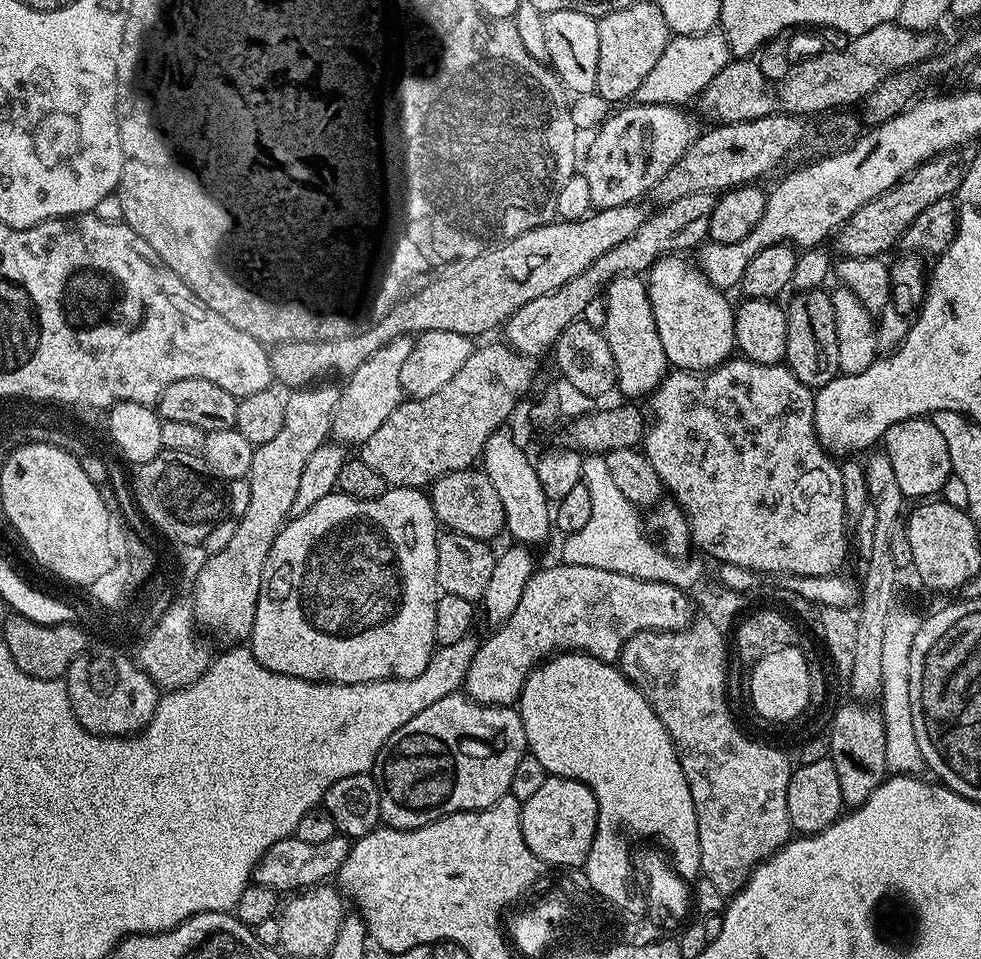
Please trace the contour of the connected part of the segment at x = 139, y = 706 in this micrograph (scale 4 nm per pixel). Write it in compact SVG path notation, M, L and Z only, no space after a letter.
M79 656L68 668L66 683L78 722L97 738L131 736L142 731L154 718L162 695L135 659L124 656Z

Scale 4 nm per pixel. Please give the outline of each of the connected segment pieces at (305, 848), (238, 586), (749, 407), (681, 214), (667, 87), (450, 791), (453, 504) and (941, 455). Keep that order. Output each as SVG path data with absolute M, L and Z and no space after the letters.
M339 834L332 836L330 842L302 842L296 835L287 836L282 842L274 842L252 871L252 880L262 887L272 888L279 894L295 894L305 888L331 881L346 862L350 840Z
M320 382L287 393L286 418L282 421L282 430L278 430L278 435L270 438L270 442L259 445L252 454L252 465L246 477L250 482L250 506L246 506L246 514L236 520L234 538L230 538L228 545L218 550L218 554L208 556L196 576L194 615L199 627L203 631L205 628L213 632L224 646L236 646L251 637L264 563L270 554L270 546L274 546L274 538L278 538L280 529L290 519L290 506L294 506L294 498L298 498L298 485L302 479L302 469L306 466L306 458L310 458L310 454L314 454L314 450L318 450L318 446L322 446L332 436L332 419L340 401L340 388L328 383Z
M729 358L723 364L719 364L717 368L709 368L706 372L685 372L683 370L669 371L659 386L657 386L650 397L652 403L652 412L656 417L651 417L650 423L647 425L644 438L642 441L642 451L647 456L648 461L654 466L654 470L658 470L658 478L661 485L665 489L672 491L671 499L679 504L684 515L688 517L688 530L690 540L693 545L696 544L701 548L699 551L705 557L713 556L716 562L720 564L733 564L734 566L742 566L749 568L751 572L763 574L763 572L780 572L784 576L834 576L841 571L840 568L844 564L844 559L848 556L848 544L850 548L850 540L844 537L844 524L846 525L846 517L843 506L843 490L842 490L842 474L840 473L840 464L829 453L825 452L820 444L820 439L816 437L816 428L814 426L814 402L816 401L813 389L808 388L802 382L798 382L798 378L788 369L787 363L779 364L763 364L762 362L754 362L753 360L745 360L743 358Z
M711 192L686 194L686 198L678 198L678 202L663 205L660 212L652 212L648 220L638 231L626 238L626 242L618 242L614 250L606 250L602 258L598 258L582 274L570 278L558 290L550 294L542 294L538 298L530 298L526 306L522 306L502 325L503 339L508 347L521 356L537 358L555 345L564 330L576 320L581 319L586 306L593 301L598 293L617 276L644 274L652 265L662 259L665 254L684 254L687 248L699 249L709 239L708 227L710 214L714 214L717 197Z
M713 30L697 36L673 35L668 41L666 50L662 50L662 58L646 74L642 86L638 86L634 97L637 104L670 104L673 106L687 105L687 100L699 97L704 87L714 79L733 59L728 40L723 31Z
M463 691L438 698L422 714L414 714L406 726L398 726L376 756L374 775L378 786L381 821L389 828L421 828L455 812L474 812L489 808L510 793L510 778L528 752L526 730L515 707L480 704Z
M470 467L439 476L430 485L430 499L437 521L449 532L461 532L470 538L492 542L499 532L505 531L506 510L502 498L498 498L494 482L490 482L483 470Z
M931 418L903 420L890 426L882 441L882 451L894 465L894 475L898 477L898 486L905 498L935 497L942 490L942 486L946 486L946 478L954 474L950 462L950 449L946 447L946 438L942 438L938 426L934 426Z

